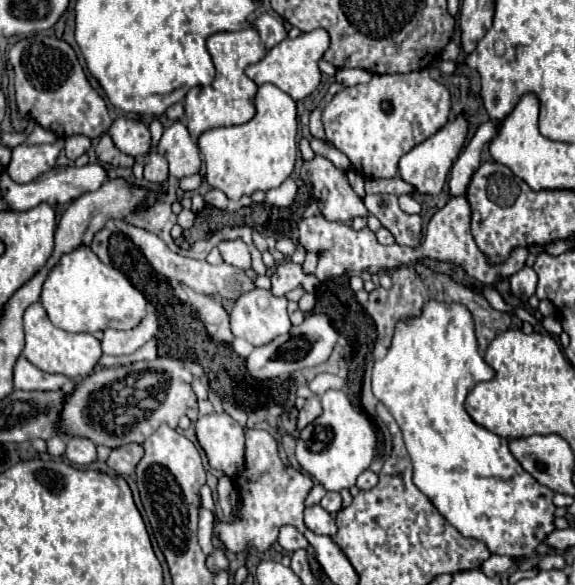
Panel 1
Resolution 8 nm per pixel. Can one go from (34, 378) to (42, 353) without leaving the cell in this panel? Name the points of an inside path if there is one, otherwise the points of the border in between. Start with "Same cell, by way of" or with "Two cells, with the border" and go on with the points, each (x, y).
Two cells, with the border (22, 354), (33, 365), (35, 365), (35, 367), (41, 369), (41, 371), (45, 371), (45, 373), (64, 375), (65, 377), (68, 377), (72, 382)

